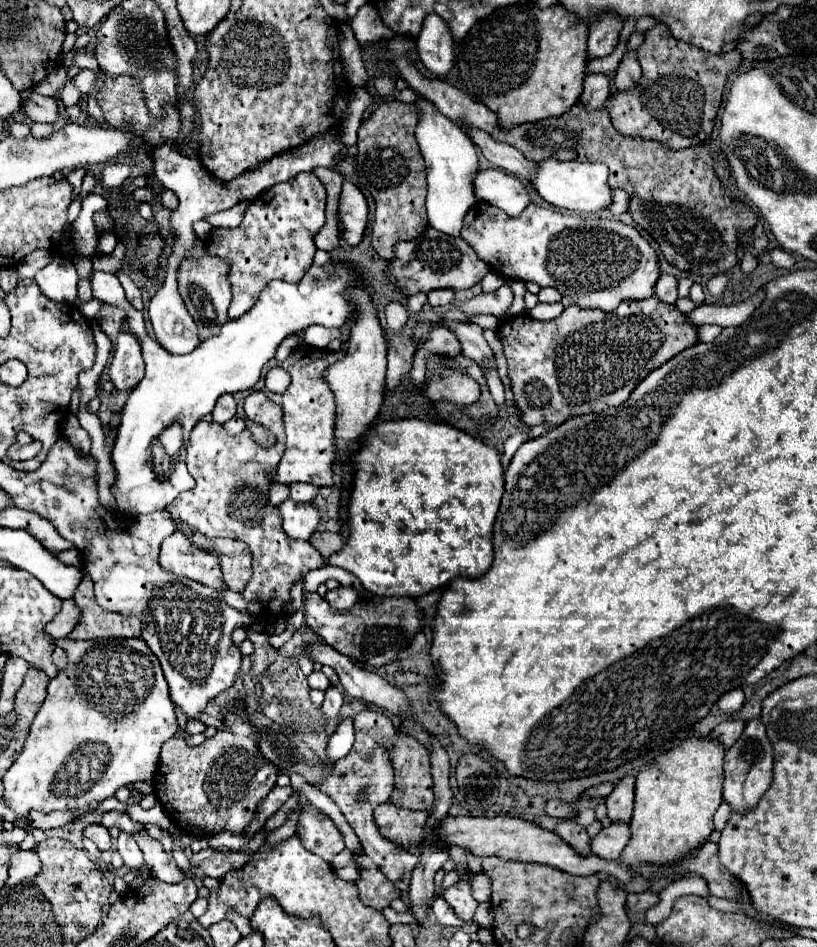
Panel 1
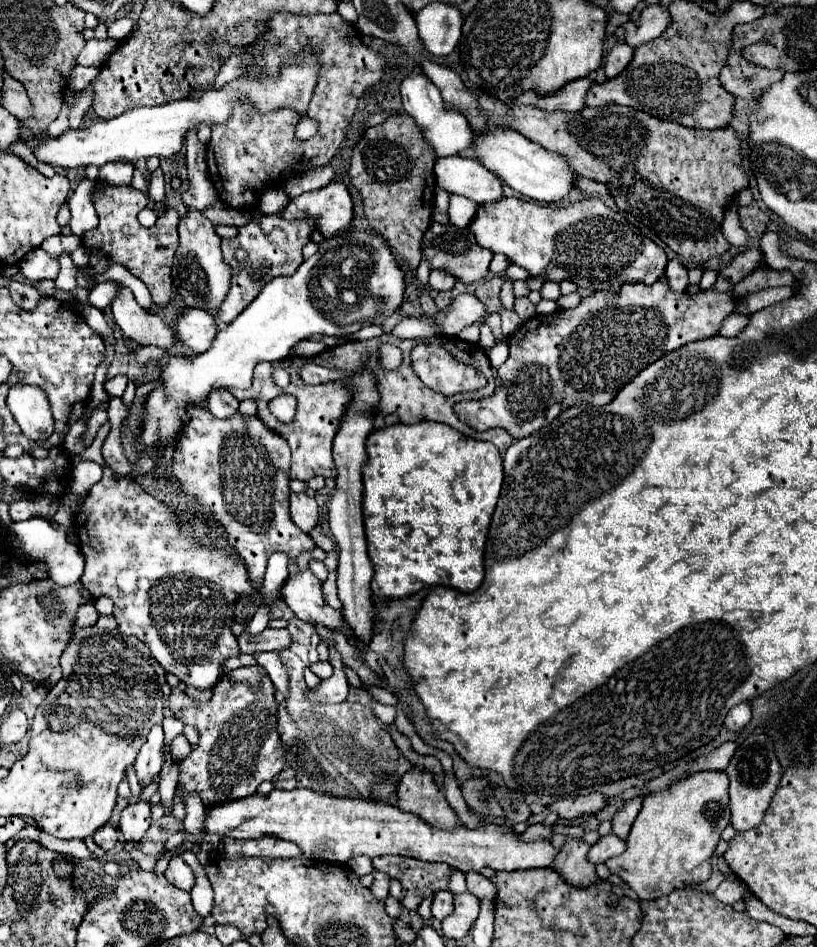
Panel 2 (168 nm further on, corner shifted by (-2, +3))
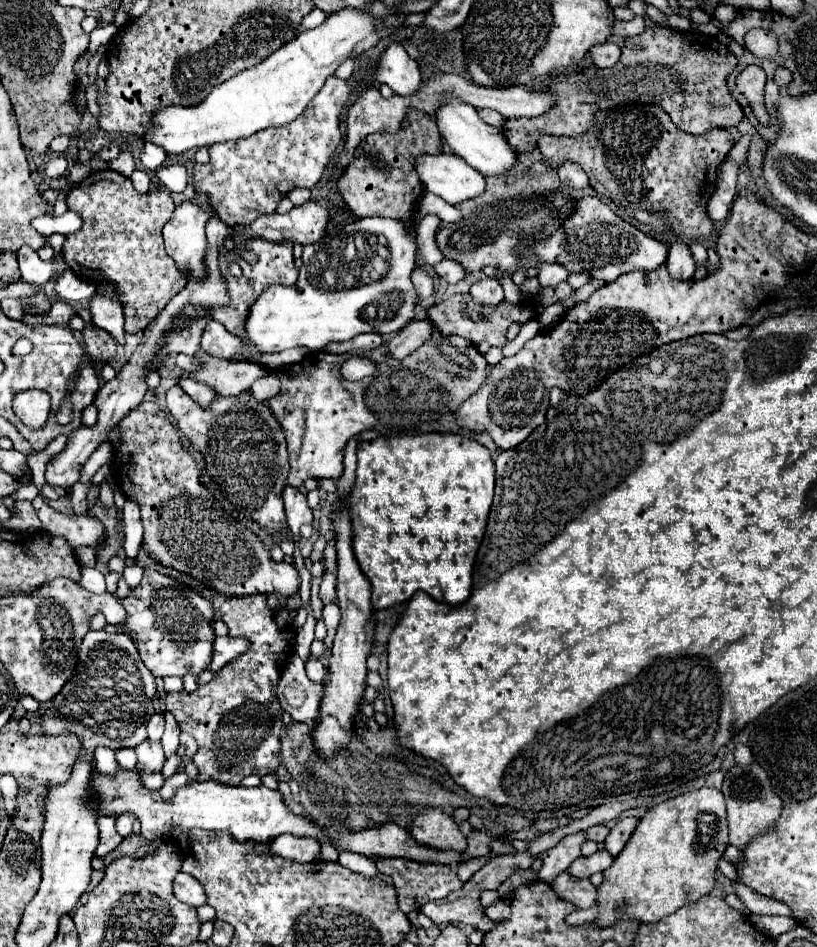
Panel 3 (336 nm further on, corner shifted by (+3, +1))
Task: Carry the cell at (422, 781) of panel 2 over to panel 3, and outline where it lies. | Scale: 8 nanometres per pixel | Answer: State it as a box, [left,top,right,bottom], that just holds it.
[412,808,468,854]

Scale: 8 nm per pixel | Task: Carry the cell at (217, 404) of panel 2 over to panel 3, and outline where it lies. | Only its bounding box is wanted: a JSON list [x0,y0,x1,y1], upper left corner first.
[180,378,216,406]

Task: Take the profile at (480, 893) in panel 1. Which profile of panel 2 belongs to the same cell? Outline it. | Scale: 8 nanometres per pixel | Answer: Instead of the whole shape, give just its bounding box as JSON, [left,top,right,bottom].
[467,872,497,898]

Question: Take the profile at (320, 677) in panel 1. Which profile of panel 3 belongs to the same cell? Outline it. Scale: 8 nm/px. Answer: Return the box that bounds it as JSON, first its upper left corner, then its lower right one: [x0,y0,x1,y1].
[306,654,326,682]

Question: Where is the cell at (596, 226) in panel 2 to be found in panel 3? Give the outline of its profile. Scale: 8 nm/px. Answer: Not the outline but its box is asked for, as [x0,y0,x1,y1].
[530,198,668,284]

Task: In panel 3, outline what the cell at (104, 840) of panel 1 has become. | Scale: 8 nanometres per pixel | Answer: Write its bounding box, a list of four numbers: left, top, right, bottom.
[96,816,122,858]

